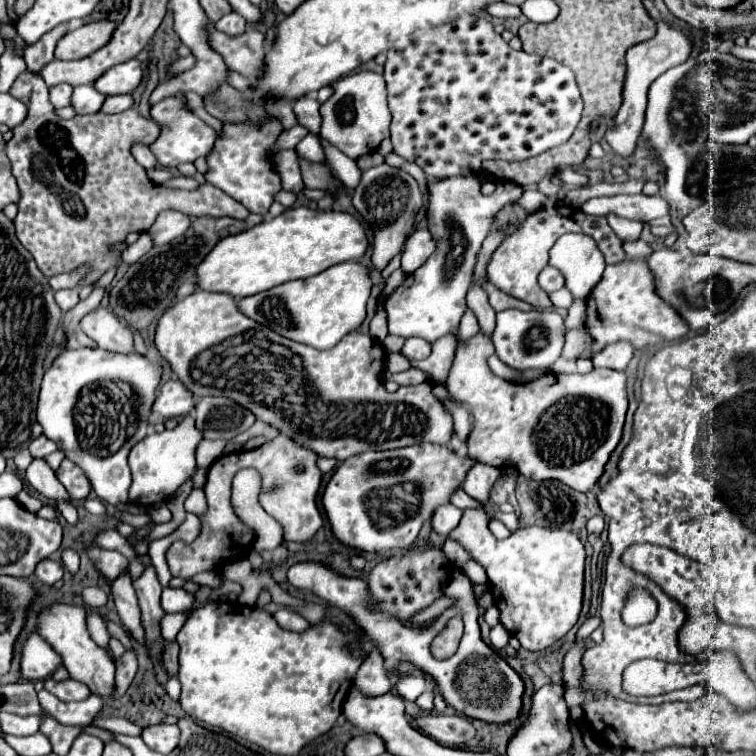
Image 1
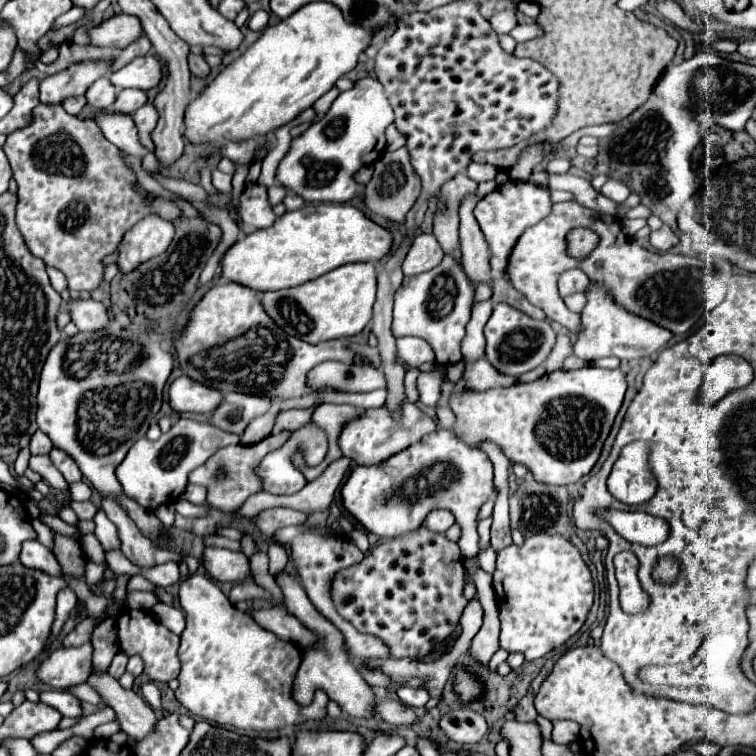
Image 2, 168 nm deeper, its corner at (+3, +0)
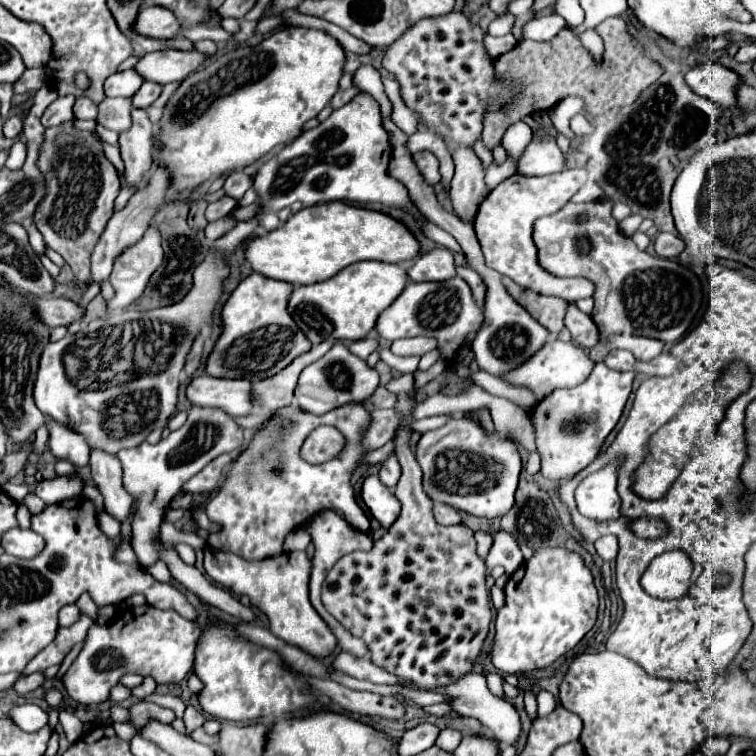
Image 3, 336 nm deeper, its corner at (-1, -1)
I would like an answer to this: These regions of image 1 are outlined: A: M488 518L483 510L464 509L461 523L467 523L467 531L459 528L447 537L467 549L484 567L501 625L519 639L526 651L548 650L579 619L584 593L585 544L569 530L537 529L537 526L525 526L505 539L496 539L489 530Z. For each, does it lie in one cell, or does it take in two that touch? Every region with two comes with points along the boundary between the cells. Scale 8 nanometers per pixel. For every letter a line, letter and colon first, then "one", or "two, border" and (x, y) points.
A: one

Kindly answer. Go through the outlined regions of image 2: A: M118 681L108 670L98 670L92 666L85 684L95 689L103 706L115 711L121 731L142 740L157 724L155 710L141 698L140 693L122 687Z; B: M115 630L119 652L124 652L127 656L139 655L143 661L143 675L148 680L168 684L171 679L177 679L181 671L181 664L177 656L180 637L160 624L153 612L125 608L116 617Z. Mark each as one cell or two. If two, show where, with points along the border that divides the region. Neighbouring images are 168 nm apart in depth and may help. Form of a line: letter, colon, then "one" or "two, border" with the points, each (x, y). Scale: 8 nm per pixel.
A: one
B: one

